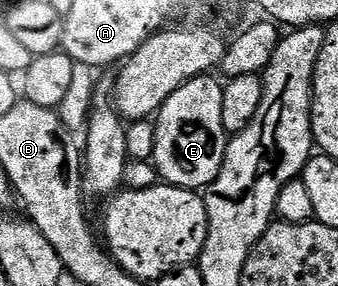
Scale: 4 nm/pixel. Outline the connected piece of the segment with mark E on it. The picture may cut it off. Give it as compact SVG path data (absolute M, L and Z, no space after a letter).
M205 74L188 80L181 88L174 90L174 94L170 94L170 98L166 98L166 102L154 117L156 141L154 142L152 160L156 165L159 179L163 183L172 184L176 188L204 190L214 182L214 178L218 178L218 174L222 170L230 136L222 126L222 94L224 89L221 81L216 81L214 77L215 75Z

